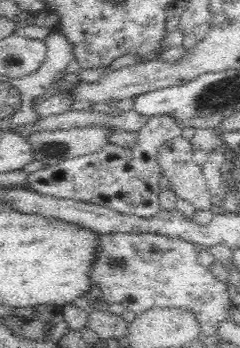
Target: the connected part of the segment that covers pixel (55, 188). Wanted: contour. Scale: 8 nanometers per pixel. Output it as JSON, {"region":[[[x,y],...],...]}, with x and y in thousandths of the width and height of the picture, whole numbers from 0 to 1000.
{"region":[[[629,333],[550,425],[450,411],[383,443],[267,457],[229,477],[113,500],[96,529],[183,560],[375,580],[513,615],[625,626],[671,603],[663,517],[683,506],[663,474],[663,437],[696,408],[754,388],[742,353],[713,333]]]}

